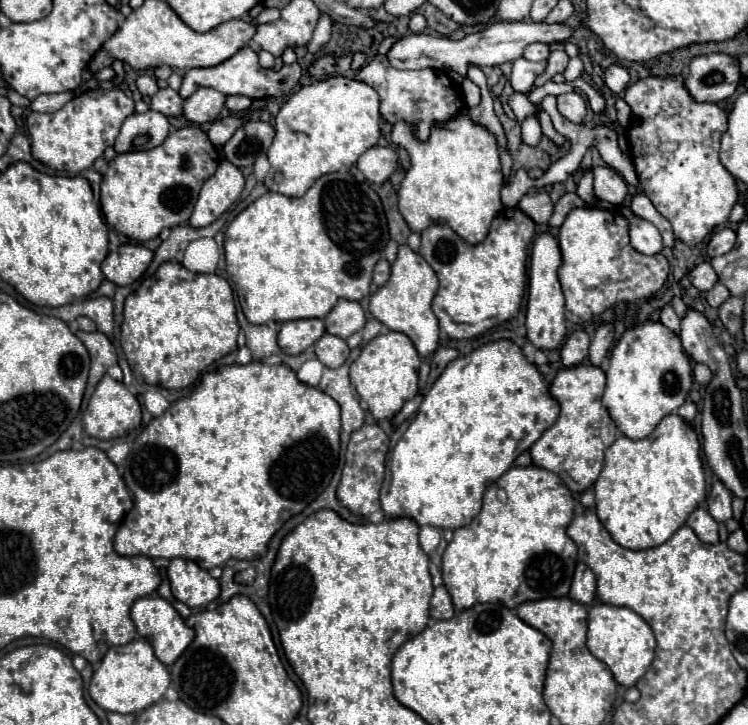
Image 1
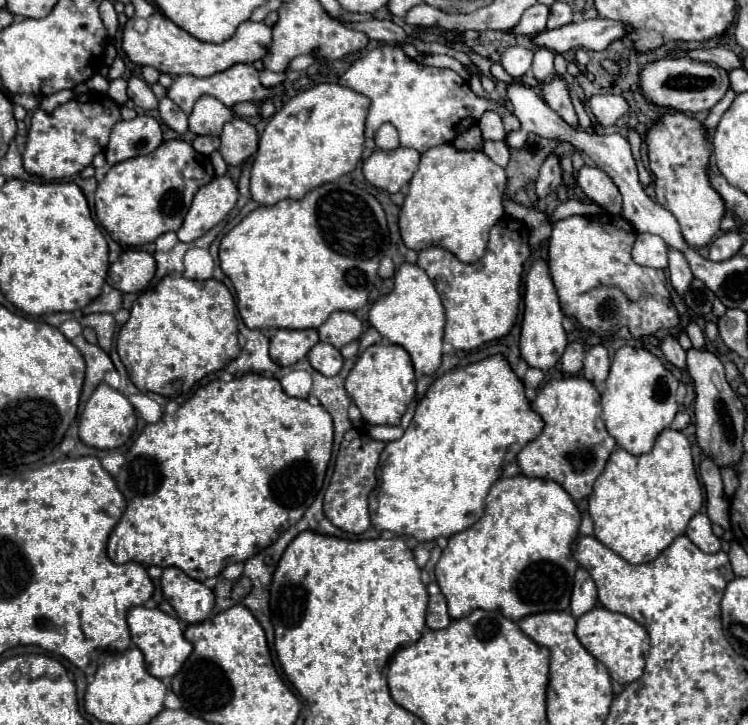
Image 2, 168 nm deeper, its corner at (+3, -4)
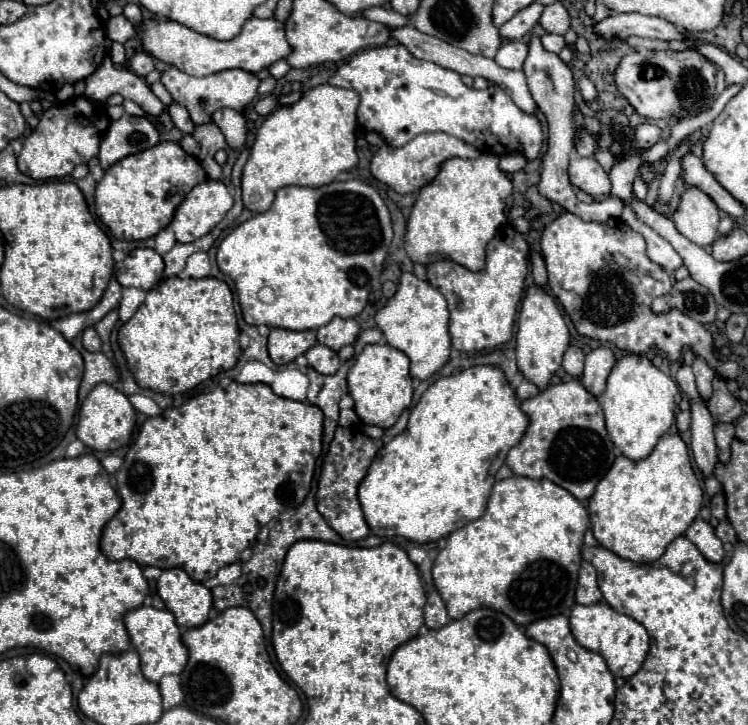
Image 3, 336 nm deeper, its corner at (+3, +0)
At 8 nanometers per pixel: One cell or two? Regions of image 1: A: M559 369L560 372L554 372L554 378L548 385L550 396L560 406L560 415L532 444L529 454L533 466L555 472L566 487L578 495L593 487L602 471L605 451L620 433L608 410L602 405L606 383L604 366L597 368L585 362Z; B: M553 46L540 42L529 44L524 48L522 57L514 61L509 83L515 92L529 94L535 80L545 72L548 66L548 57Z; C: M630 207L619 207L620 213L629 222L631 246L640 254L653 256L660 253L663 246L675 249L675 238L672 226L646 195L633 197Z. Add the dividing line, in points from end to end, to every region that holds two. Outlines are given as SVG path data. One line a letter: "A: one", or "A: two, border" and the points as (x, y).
A: one
B: two, border (522, 57), (532, 61), (546, 59)
C: two, border (629, 207), (635, 215), (646, 219), (657, 229), (663, 245)

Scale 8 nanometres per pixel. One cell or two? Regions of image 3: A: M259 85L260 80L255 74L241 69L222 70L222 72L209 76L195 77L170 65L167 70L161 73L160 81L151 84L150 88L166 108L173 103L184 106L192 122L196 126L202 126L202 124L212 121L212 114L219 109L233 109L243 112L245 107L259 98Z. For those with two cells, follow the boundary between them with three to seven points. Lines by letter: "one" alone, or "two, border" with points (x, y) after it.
A: two, border (160, 80), (160, 83), (170, 93), (175, 102)

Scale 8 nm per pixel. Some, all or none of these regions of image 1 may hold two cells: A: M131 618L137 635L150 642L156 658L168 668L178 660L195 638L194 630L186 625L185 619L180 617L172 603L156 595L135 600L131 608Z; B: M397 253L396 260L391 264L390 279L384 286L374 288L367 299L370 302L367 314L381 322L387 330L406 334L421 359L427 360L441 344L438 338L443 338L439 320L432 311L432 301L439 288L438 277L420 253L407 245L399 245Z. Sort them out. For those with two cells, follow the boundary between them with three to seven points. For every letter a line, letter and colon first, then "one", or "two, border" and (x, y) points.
A: one
B: one

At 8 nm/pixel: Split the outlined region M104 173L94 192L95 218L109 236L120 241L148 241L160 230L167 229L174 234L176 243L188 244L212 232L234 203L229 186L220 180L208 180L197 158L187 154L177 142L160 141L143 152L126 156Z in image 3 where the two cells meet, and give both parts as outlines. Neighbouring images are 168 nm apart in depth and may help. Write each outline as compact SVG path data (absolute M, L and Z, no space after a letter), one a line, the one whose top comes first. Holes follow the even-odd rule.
M160 141L143 152L126 156L104 173L94 192L95 218L109 236L120 241L148 241L155 237L173 220L175 209L187 193L207 180L197 158L171 141Z
M205 180L202 184L194 186L191 192L183 198L181 204L173 213L173 220L166 227L174 234L176 243L188 244L209 234L213 228L220 224L223 218L227 216L227 212L233 206L232 193L229 186L220 180Z

